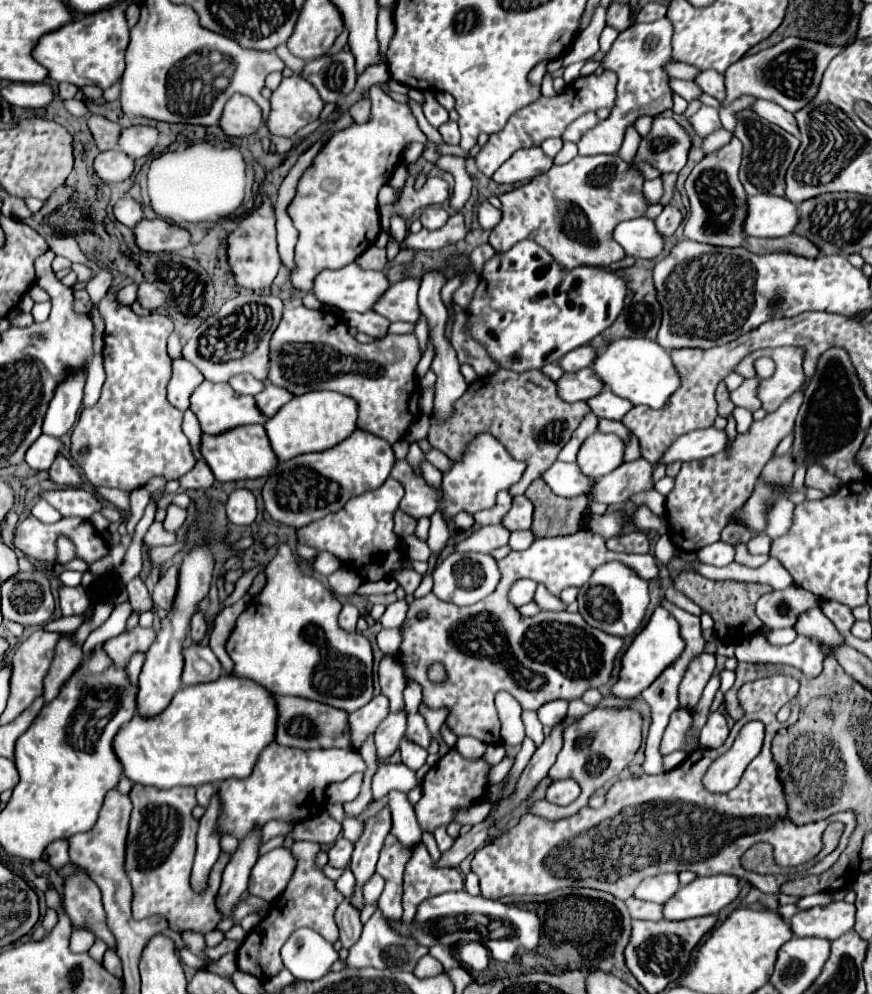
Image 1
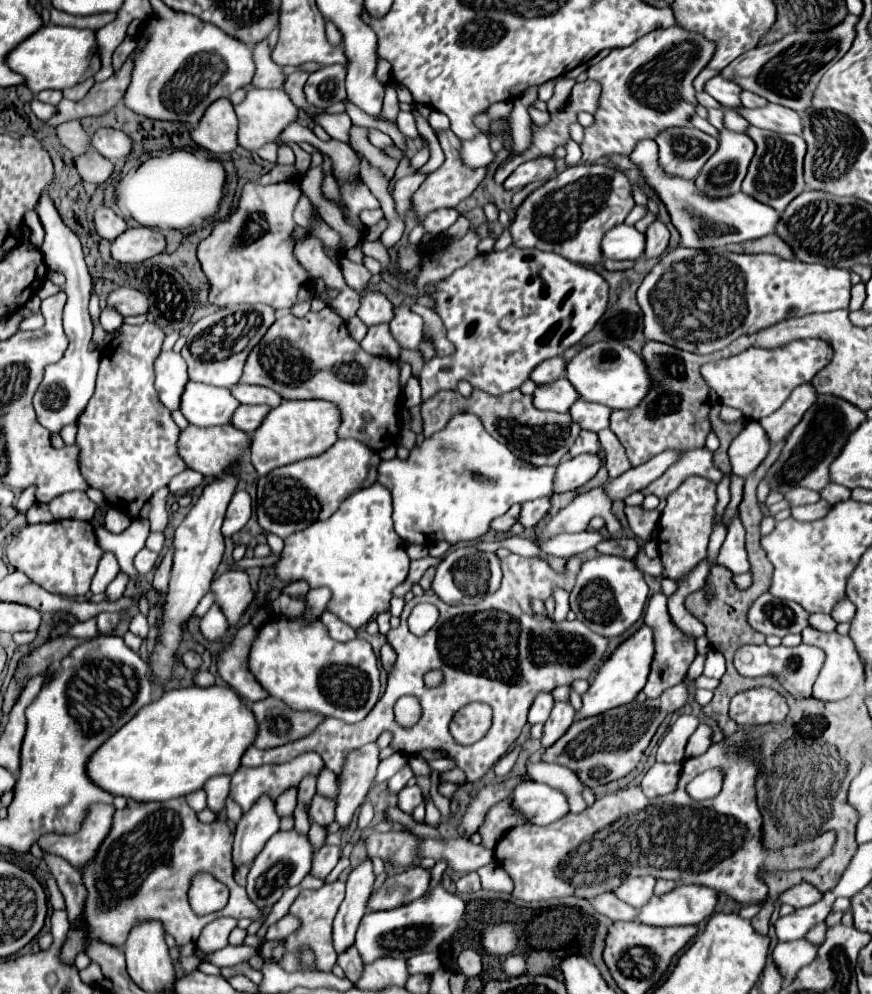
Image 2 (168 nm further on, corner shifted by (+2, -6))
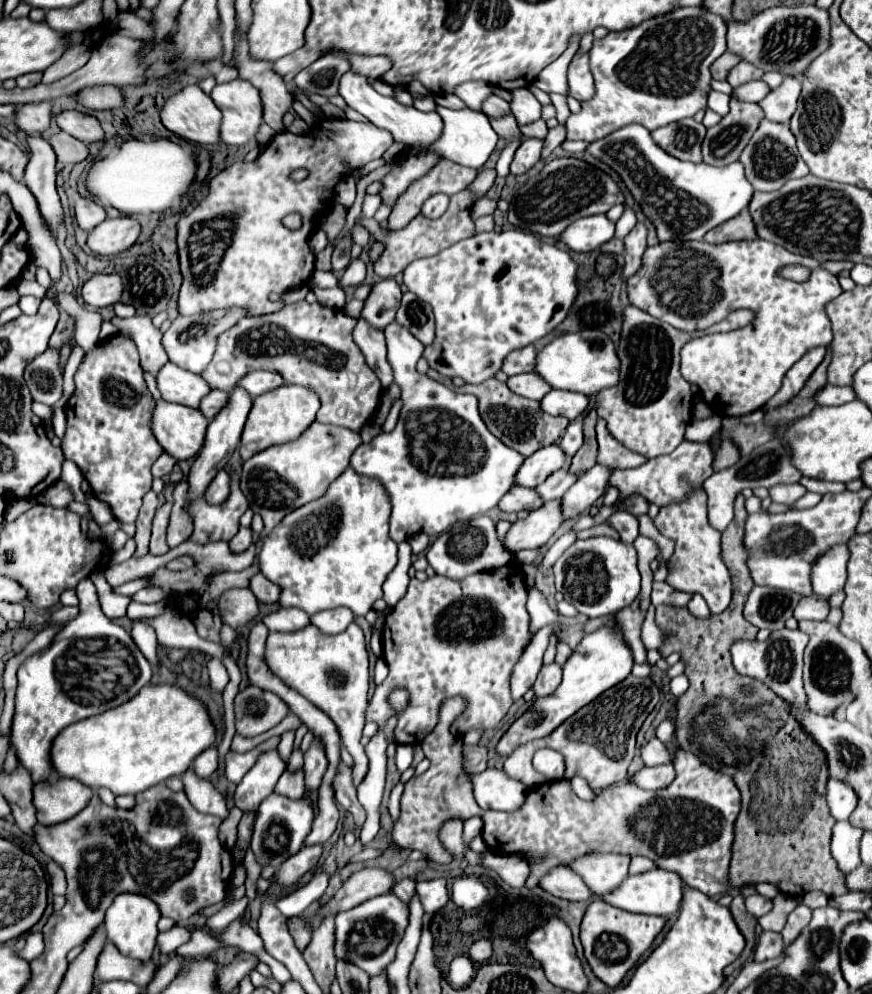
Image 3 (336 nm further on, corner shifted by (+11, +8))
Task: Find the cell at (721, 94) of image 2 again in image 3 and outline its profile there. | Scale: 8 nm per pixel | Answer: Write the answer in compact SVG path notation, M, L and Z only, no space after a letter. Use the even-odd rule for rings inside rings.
M739 62L737 66L733 66L727 74L727 82L737 88L745 82L751 82L751 80L759 80L763 76L763 70L755 70L755 66L751 66L749 62Z

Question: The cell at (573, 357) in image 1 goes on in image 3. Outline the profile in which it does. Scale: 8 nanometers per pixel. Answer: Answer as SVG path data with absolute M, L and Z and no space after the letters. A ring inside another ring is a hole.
M531 344L531 346L525 346L523 350L515 350L511 352L505 362L503 362L503 372L509 374L509 376L515 376L515 374L523 374L523 372L533 372L535 370L535 358L537 358L537 348Z

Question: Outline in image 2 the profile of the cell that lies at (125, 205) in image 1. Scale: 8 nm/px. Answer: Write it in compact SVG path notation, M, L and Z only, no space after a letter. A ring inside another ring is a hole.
M106 206L96 208L96 212L94 212L94 226L96 226L96 234L100 238L104 238L104 240L110 240L110 242L114 238L118 238L128 228L126 222L114 210L110 210Z

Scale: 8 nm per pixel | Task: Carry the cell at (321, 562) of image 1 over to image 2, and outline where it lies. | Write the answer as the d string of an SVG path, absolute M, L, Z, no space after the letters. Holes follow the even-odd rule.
M292 582L284 588L284 592L290 596L296 596L296 598L304 598L308 594L308 584L306 582Z

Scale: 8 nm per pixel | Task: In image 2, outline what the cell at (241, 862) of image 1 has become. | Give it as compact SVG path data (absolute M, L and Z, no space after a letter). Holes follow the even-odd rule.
M260 796L248 812L242 814L234 834L234 866L250 866L260 854L272 834L280 830L280 818L276 816L274 800Z

